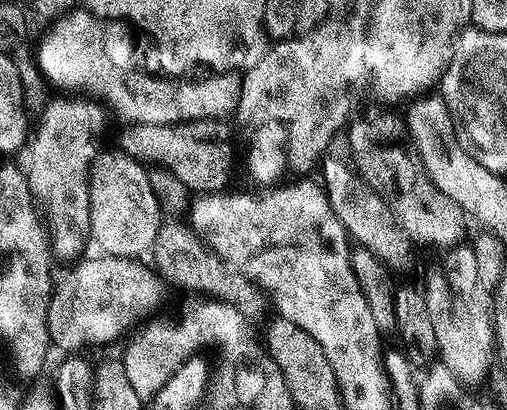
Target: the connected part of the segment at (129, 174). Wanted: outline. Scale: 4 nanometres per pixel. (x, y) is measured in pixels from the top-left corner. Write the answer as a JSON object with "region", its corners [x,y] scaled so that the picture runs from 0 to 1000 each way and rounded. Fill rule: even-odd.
{"region":[[[189,371],[172,427],[176,471],[176,578],[197,598],[203,617],[233,627],[272,629],[296,610],[318,546],[314,498],[294,459],[294,420],[282,395],[250,373]],[[282,617],[282,620],[274,620]]]}

